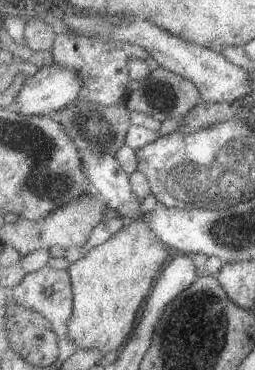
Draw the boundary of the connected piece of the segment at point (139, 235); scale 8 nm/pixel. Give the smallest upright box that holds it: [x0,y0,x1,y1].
[70,220,175,352]

